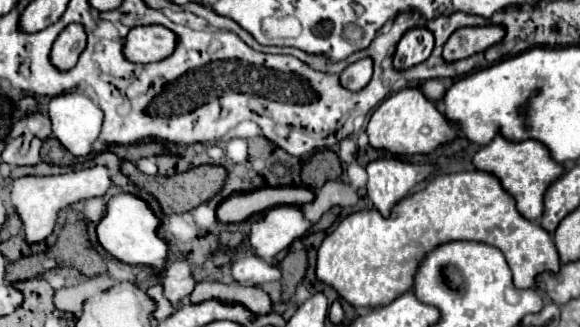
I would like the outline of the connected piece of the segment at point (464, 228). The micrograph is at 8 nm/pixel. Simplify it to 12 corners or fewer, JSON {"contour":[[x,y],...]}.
{"contour":[[486,172],[438,174],[346,216],[316,276],[350,306],[412,288],[442,242],[506,256],[516,288],[558,272],[550,234]]}

